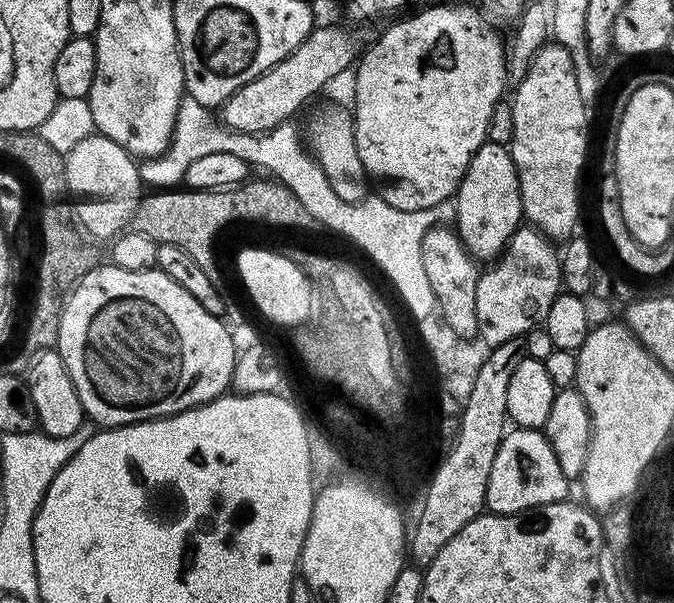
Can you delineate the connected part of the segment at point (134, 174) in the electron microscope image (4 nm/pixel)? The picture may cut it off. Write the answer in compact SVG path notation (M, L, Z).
M93 134L82 138L82 142L78 142L78 146L74 146L74 150L66 153L64 165L66 166L69 193L80 199L80 208L78 204L79 223L89 237L97 236L98 239L108 242L131 225L132 217L135 216L142 199L142 191L140 192L142 181L140 179L140 164L127 150L118 146L118 142L114 142L110 138Z

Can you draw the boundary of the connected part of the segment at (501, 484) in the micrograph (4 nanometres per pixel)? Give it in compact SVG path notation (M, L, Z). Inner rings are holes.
M513 427L505 431L498 454L494 454L494 466L490 466L490 482L486 486L486 508L489 513L502 516L524 514L545 504L567 501L568 487L568 476L562 474L562 466L558 466L558 458L554 458L554 450L543 431Z

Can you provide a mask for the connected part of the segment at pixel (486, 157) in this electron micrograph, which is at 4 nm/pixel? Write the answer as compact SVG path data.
M486 142L478 149L456 190L454 203L454 231L459 234L460 241L464 243L472 259L477 262L495 260L517 228L521 227L524 214L518 174L512 153L505 145Z

